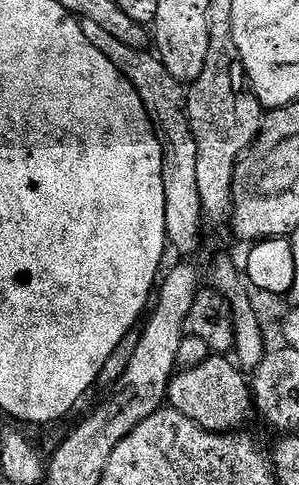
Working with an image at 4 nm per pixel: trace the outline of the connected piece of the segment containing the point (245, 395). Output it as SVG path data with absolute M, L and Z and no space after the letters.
M224 354L209 355L206 362L177 371L168 383L167 403L206 432L240 430L254 412L249 377Z

